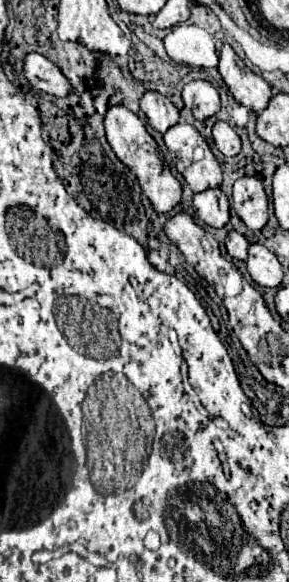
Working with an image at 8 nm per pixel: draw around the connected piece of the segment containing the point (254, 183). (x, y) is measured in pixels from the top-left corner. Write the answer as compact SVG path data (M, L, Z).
M241 177L233 185L233 207L241 221L257 231L263 229L269 219L269 203L263 189L261 179L257 177Z

